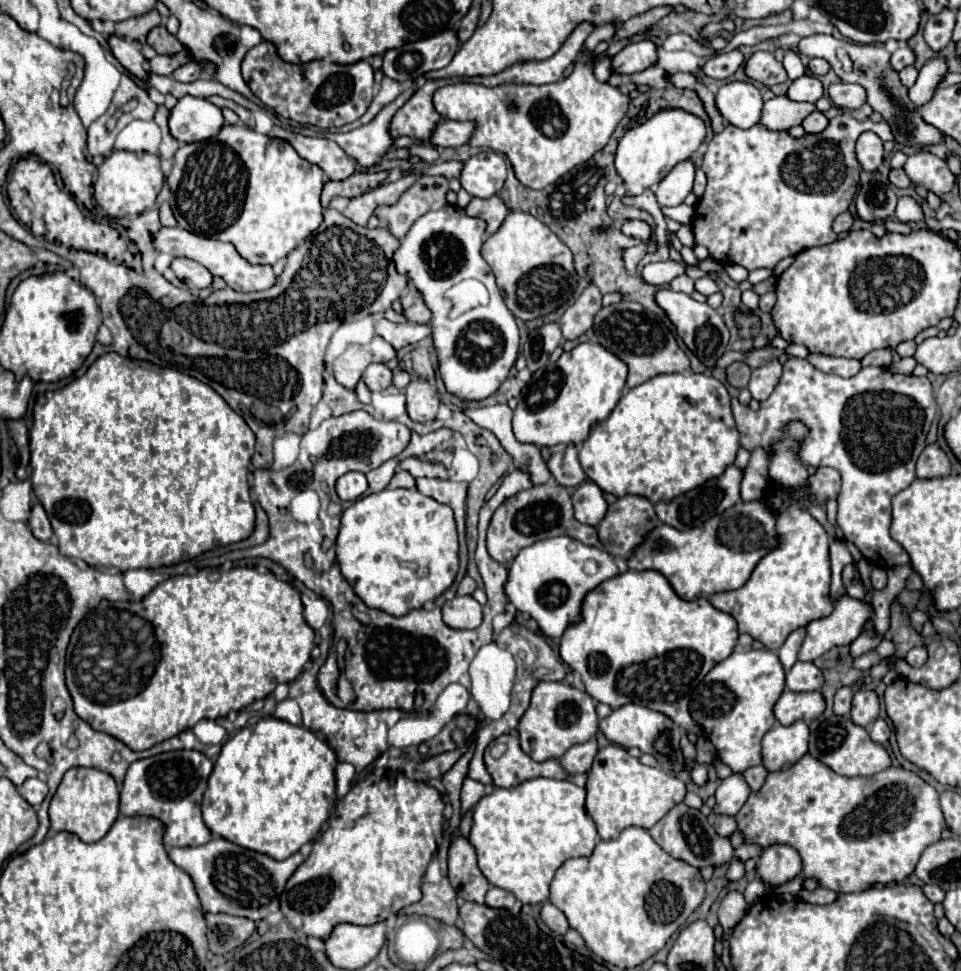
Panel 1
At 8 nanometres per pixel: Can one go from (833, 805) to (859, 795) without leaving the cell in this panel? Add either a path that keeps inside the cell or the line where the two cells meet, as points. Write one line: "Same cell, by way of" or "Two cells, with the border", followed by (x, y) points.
Same cell, by way of (847, 806)

